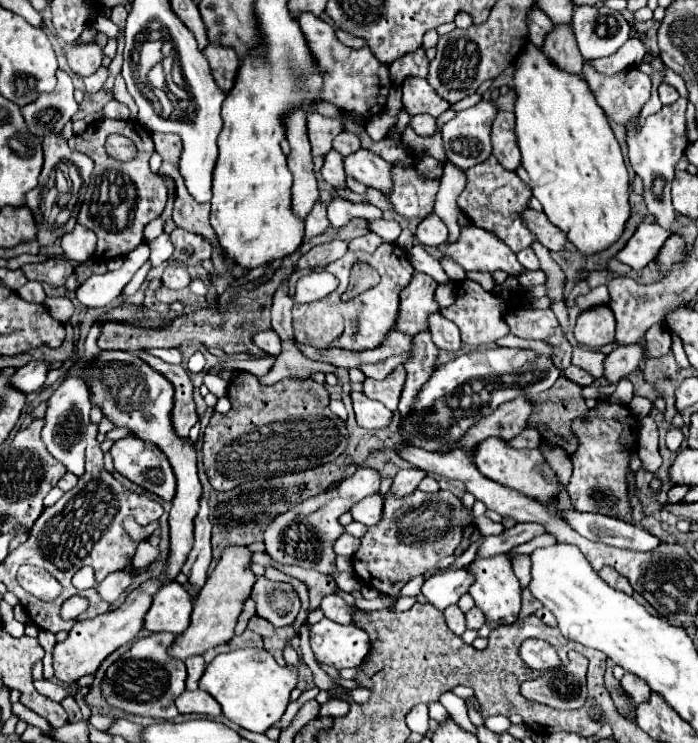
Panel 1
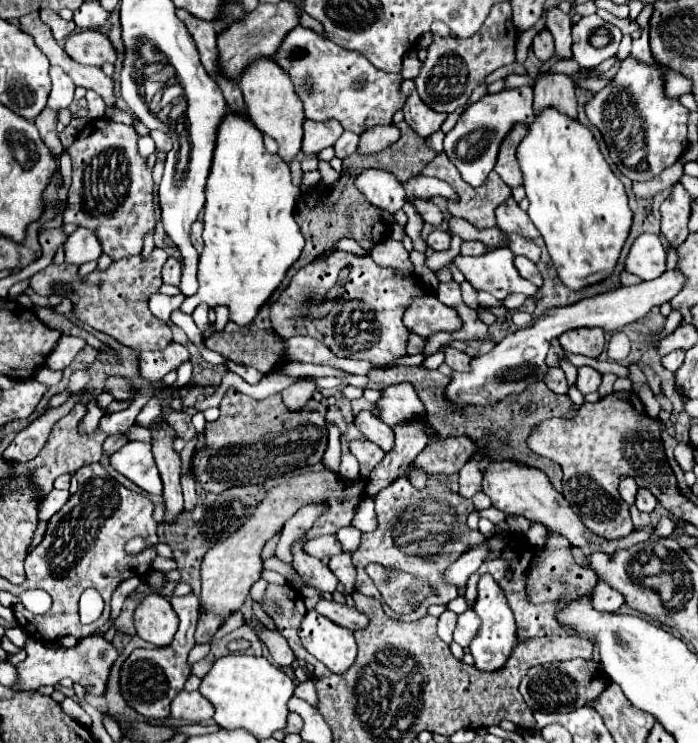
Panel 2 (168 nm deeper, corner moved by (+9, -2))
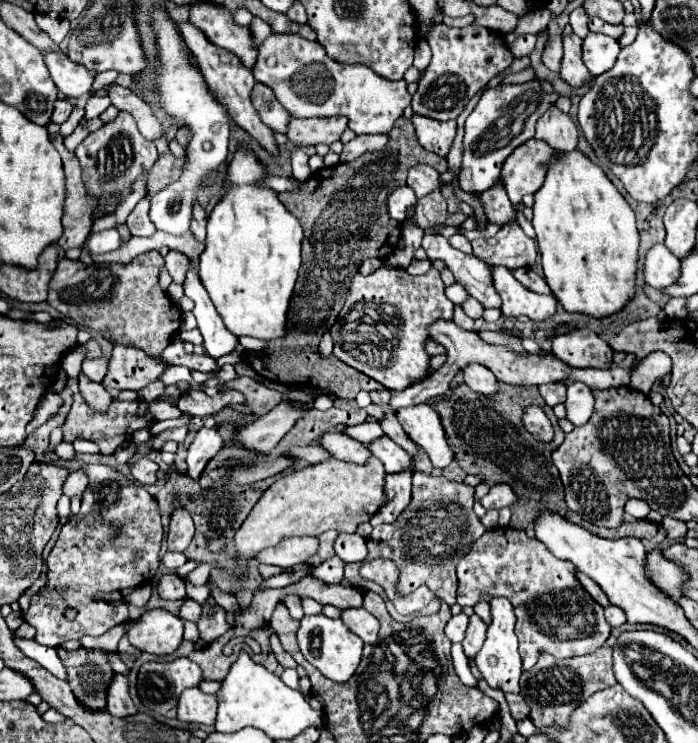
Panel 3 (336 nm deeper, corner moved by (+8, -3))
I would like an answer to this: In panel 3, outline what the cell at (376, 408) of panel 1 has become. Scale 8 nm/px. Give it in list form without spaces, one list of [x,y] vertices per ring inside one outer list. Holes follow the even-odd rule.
[[[386,434],[380,436],[380,438],[376,438],[376,440],[372,440],[368,444],[368,448],[370,448],[372,456],[376,456],[384,464],[386,472],[390,472],[390,474],[392,472],[400,472],[404,468],[412,468],[410,456]]]

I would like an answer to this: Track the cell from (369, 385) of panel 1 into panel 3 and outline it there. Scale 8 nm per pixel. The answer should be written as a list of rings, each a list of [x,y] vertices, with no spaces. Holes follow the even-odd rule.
[[[428,404],[400,408],[396,416],[404,432],[428,454],[434,468],[446,468],[452,462],[454,454],[446,444],[440,418]]]

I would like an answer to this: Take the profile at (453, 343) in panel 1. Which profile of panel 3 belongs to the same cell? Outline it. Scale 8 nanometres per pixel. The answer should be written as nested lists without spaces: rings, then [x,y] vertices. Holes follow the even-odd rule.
[[[470,364],[470,366],[462,368],[462,374],[464,374],[464,382],[478,394],[488,396],[488,394],[494,394],[498,390],[496,376],[480,364]]]

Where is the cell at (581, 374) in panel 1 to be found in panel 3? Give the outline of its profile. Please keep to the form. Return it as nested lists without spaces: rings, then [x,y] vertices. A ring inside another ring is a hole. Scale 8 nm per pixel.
[[[542,384],[538,390],[548,406],[556,406],[566,400],[566,384]]]

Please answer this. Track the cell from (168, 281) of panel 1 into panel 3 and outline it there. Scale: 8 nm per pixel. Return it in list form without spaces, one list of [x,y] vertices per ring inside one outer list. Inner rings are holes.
[[[170,250],[168,256],[166,256],[166,268],[172,276],[172,282],[180,284],[184,280],[184,274],[186,274],[186,266],[188,266],[188,260],[182,252],[178,250]]]

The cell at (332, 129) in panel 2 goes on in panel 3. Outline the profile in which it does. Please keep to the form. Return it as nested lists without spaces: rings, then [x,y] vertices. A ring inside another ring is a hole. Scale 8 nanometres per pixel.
[[[332,116],[332,118],[292,118],[288,128],[288,140],[298,148],[308,148],[316,144],[330,146],[332,142],[340,140],[342,132],[346,130],[348,120],[344,116]]]

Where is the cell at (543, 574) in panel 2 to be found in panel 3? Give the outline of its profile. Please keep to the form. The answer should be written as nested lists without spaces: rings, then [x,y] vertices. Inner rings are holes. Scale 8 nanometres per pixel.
[[[576,572],[576,578],[578,578],[578,582],[582,584],[582,588],[586,588],[586,592],[588,592],[600,606],[608,606],[608,604],[610,604],[608,598],[606,598],[606,594],[602,592],[602,588],[600,588],[594,580],[590,580],[590,578],[584,576],[582,572]]]

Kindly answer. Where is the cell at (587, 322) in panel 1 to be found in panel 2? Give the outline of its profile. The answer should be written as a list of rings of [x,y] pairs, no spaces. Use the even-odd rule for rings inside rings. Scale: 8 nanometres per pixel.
[[[577,329],[577,331],[569,331],[565,335],[561,335],[559,345],[569,351],[569,353],[579,353],[579,355],[587,355],[597,359],[601,355],[601,351],[605,349],[605,337],[603,337],[603,329]]]

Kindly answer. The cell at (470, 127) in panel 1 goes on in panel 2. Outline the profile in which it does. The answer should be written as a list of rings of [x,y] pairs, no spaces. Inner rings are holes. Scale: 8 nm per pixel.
[[[517,87],[517,89],[503,89],[499,93],[491,93],[485,95],[483,99],[479,99],[477,103],[473,103],[457,121],[457,125],[445,135],[445,153],[451,159],[451,163],[459,169],[461,179],[471,185],[471,187],[481,186],[489,171],[495,165],[499,147],[503,143],[503,139],[507,137],[507,133],[513,129],[515,123],[525,123],[531,125],[533,123],[534,93],[532,87]]]

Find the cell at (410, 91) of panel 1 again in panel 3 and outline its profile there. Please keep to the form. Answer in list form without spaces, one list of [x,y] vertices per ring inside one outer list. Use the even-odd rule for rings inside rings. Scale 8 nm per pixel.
[[[412,116],[412,124],[416,128],[416,136],[420,140],[420,144],[430,150],[436,152],[440,156],[446,156],[450,150],[450,144],[456,136],[456,120],[448,120],[448,122],[440,122],[440,120],[430,120],[426,116]]]

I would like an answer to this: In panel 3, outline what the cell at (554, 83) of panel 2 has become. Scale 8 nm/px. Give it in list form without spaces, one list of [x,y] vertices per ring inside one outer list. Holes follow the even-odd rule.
[[[550,104],[550,108],[540,116],[536,124],[536,136],[538,140],[544,140],[554,150],[570,152],[576,148],[578,142],[578,126],[572,122],[568,114],[564,114],[556,104]]]

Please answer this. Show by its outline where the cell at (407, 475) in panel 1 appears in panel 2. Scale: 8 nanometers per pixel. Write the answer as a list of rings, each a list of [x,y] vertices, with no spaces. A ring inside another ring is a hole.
[[[463,437],[455,439],[437,439],[431,441],[421,455],[413,461],[409,469],[423,469],[429,475],[453,475],[459,473],[459,469],[467,463],[467,459],[473,455],[473,443]]]

